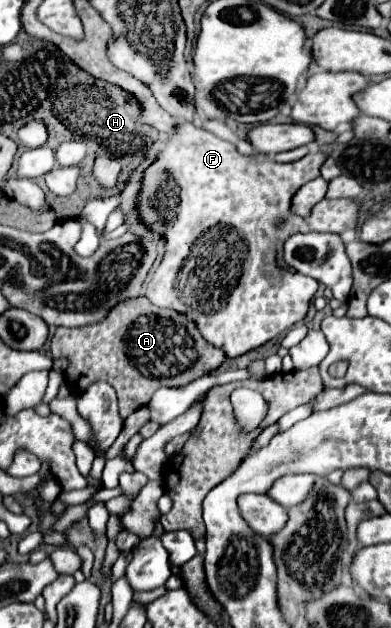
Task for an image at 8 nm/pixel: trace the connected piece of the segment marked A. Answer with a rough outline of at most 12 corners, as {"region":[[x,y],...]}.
{"region":[[145,297],[59,327],[69,385],[111,383],[123,419],[225,361]]}

